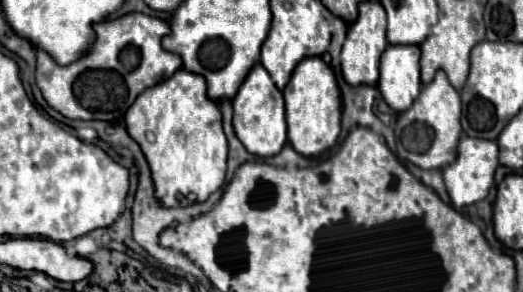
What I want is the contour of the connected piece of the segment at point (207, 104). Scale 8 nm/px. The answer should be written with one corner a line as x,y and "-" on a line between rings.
179,68
171,78
147,88
133,102
131,110
127,110
125,126
129,136
141,146
151,166
151,176
155,178
155,196
159,202
163,202
163,206
187,206
187,196
191,192
197,194
199,202
205,202
209,194
223,186
227,172
227,138
221,124
221,110
217,102
207,96
205,78
201,74

